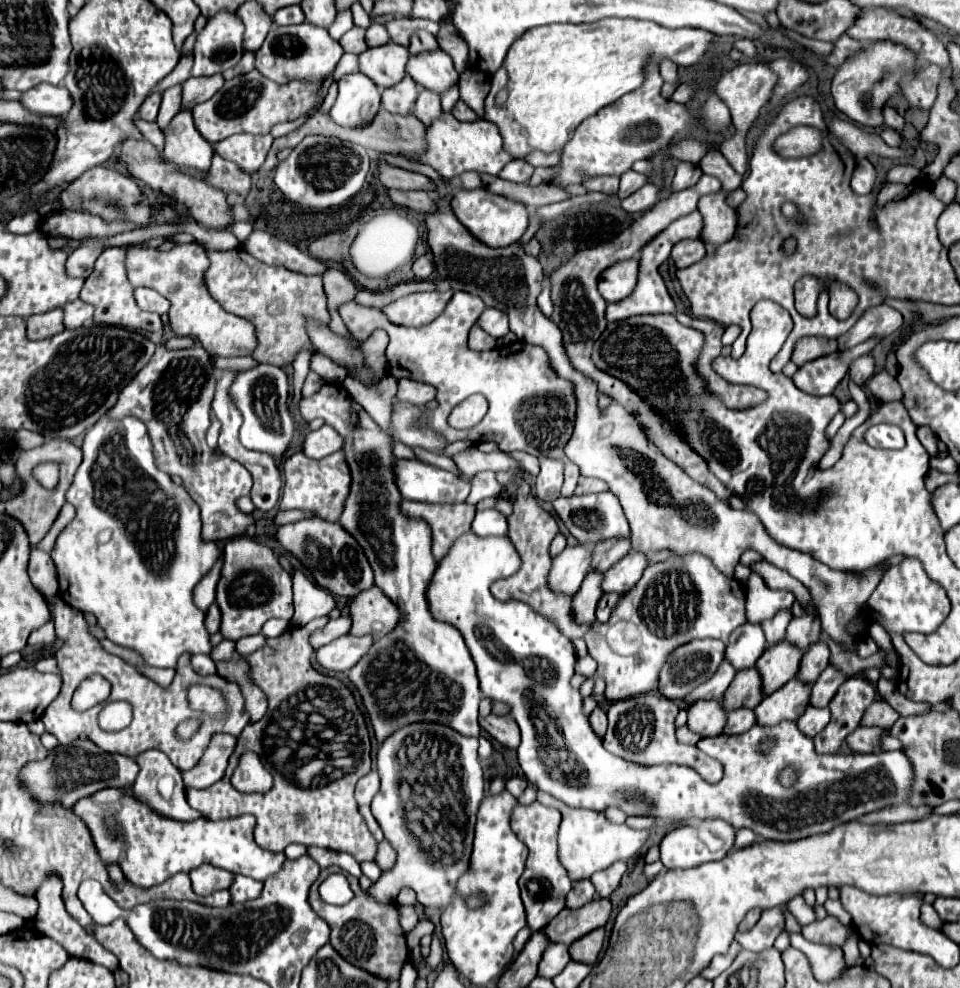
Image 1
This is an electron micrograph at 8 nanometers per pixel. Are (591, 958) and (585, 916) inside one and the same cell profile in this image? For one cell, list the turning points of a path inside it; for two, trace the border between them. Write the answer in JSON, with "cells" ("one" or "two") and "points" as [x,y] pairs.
{"cells":"two","points":[[569,947],[573,942],[586,936],[589,932],[597,928],[606,928]]}

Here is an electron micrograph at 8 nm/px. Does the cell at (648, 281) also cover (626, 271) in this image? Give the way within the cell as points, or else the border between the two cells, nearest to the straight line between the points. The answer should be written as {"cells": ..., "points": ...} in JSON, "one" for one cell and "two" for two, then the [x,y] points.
{"cells":"two","points":[[608,303],[620,302],[623,298],[629,297],[629,294],[633,293],[634,287],[637,285],[638,280],[638,259]]}

